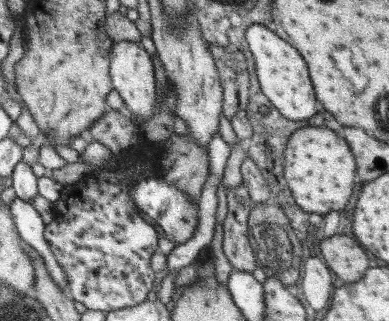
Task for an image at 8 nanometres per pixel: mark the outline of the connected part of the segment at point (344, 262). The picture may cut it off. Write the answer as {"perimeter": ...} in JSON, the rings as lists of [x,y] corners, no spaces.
{"perimeter":[[[330,236],[320,242],[324,266],[330,268],[340,280],[356,282],[368,268],[368,256],[364,250],[346,236]]]}

